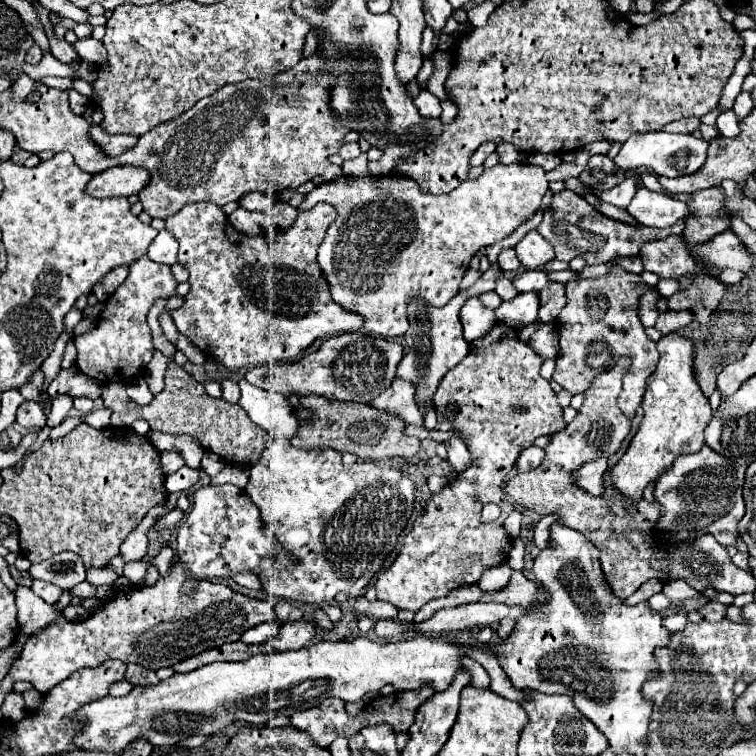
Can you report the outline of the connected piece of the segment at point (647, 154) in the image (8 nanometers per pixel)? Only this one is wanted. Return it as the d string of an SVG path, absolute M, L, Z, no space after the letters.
M631 133L631 137L621 145L621 151L613 159L617 167L625 171L637 171L637 169L649 169L655 175L661 177L681 177L695 173L707 157L707 141L699 139L695 135L681 135L681 133Z

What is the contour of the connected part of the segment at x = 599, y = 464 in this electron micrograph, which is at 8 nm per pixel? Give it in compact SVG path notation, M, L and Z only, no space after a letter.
M607 459L589 461L575 475L575 483L593 495L603 495L605 493L605 473L607 473Z

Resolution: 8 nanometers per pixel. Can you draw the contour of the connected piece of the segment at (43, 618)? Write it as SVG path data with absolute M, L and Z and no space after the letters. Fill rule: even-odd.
M17 587L15 601L19 609L19 629L27 635L35 635L47 625L59 621L65 609L59 609L55 603L47 605L39 595L31 591L31 587Z

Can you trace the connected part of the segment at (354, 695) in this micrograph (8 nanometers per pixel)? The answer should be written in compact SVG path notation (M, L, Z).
M417 635L407 641L395 641L395 643L375 643L369 639L355 639L355 641L321 641L311 647L303 647L299 651L285 651L285 653L271 653L271 655L255 655L247 661L237 663L211 663L205 667L199 667L189 673L175 673L173 677L153 685L153 687L133 687L133 691L125 697L101 697L99 701L91 701L83 705L75 715L81 729L75 733L73 745L75 749L83 751L103 751L103 753L125 753L125 749L135 739L149 739L151 745L159 747L171 747L177 741L185 739L187 735L195 735L199 731L213 731L217 725L219 729L225 727L225 723L245 721L251 725L267 725L269 719L277 717L279 713L285 717L291 717L297 711L307 711L319 705L319 701L325 701L327 697L337 697L343 701L361 701L363 695L371 689L381 689L387 683L393 683L397 691L407 689L419 689L419 685L431 683L435 691L443 691L455 671L461 667L459 663L461 651L457 643L449 639L429 639L423 635Z

